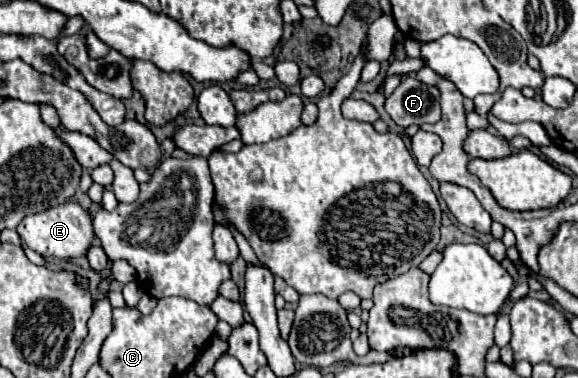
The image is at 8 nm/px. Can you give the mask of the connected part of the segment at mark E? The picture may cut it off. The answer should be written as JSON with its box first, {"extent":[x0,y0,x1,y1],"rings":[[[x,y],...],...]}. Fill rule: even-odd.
{"extent":[16,200,94,258],"rings":[[[68,200],[60,206],[48,208],[38,214],[26,216],[16,232],[26,242],[28,248],[42,256],[54,256],[54,258],[82,258],[88,254],[92,242],[94,242],[94,230],[92,230],[92,216],[88,210],[84,210],[78,202]]]}

